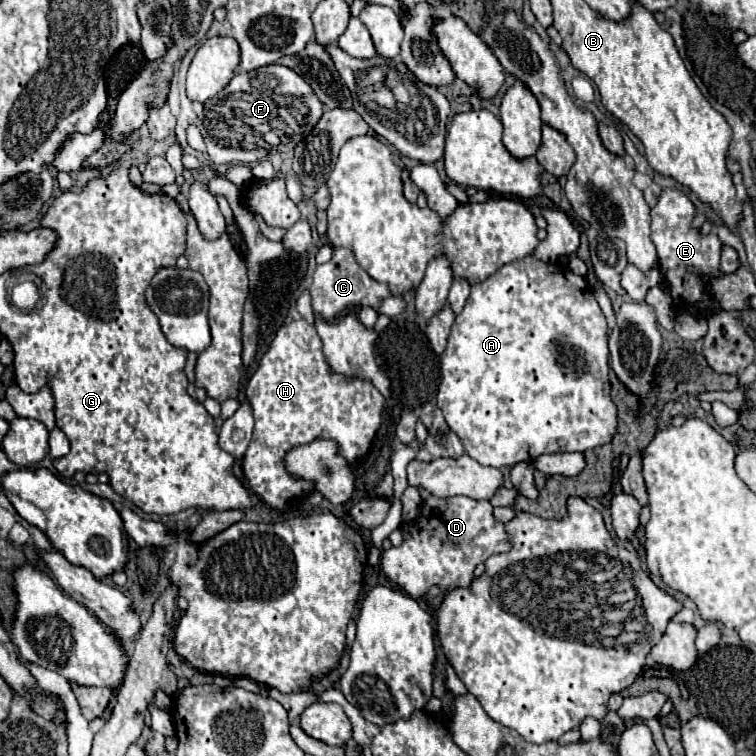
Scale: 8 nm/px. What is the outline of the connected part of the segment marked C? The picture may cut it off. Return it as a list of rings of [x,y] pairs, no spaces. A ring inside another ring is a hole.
[[[337,248],[327,264],[317,266],[313,276],[311,296],[313,296],[315,314],[325,320],[335,320],[355,306],[373,306],[377,310],[379,302],[389,296],[389,286],[369,278],[369,274],[365,274],[365,270],[361,270],[357,262],[353,262],[353,254],[349,254],[349,250]]]

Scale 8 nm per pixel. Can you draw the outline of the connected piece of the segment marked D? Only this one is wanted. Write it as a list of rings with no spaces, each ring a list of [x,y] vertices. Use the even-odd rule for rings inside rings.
[[[421,490],[423,508],[421,518],[415,524],[401,526],[405,542],[395,550],[385,550],[381,556],[381,568],[389,580],[399,584],[409,596],[423,596],[433,584],[447,592],[453,586],[469,586],[473,582],[473,570],[479,562],[485,562],[491,554],[509,550],[511,542],[505,534],[505,526],[491,514],[489,500],[473,498],[435,498]]]

